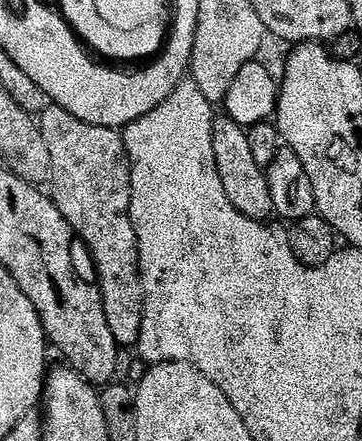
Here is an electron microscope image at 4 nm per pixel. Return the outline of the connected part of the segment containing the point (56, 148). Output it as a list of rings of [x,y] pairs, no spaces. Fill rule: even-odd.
[[[54,103],[48,106],[43,114],[38,114],[37,124],[45,139],[45,147],[49,147],[49,185],[50,188],[55,188],[54,203],[91,255],[94,268],[97,270],[97,284],[103,292],[103,306],[109,319],[109,327],[113,331],[113,339],[120,347],[138,346],[143,322],[143,279],[139,276],[139,248],[135,228],[131,222],[131,162],[127,160],[123,134],[117,129],[85,123]]]

